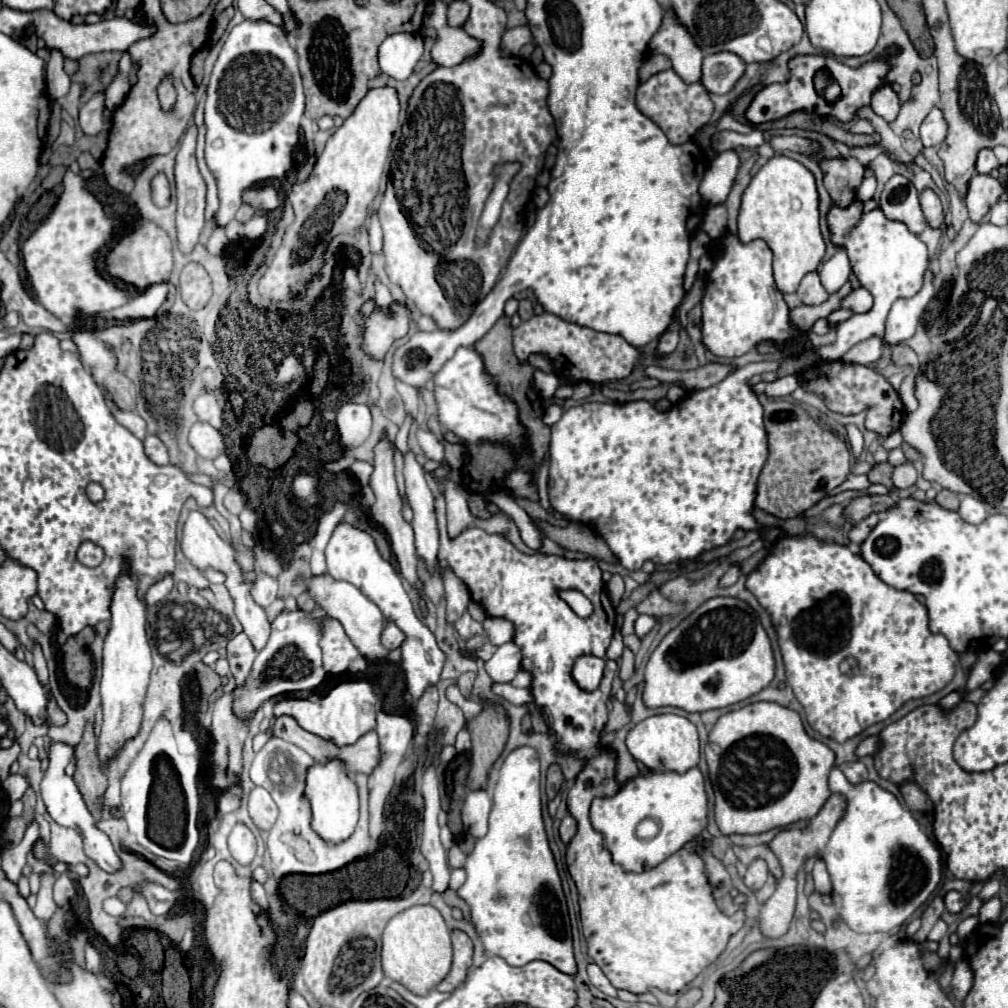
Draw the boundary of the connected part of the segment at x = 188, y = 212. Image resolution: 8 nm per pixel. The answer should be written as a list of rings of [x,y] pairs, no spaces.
[[[192,124],[186,134],[184,140],[180,144],[178,156],[176,156],[176,194],[178,194],[178,212],[176,212],[176,230],[178,230],[178,246],[184,254],[190,254],[192,248],[198,244],[200,232],[206,224],[204,220],[204,206],[206,206],[206,184],[204,178],[196,166],[196,156],[194,156],[194,148],[196,148],[196,136],[198,136],[198,128],[196,124]]]

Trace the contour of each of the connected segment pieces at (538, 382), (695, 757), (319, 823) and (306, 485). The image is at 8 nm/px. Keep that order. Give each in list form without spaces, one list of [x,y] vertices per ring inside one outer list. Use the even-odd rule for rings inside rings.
[[[536,370],[534,378],[532,378],[532,384],[534,384],[534,388],[538,390],[538,394],[542,398],[552,398],[554,392],[556,392],[556,388],[560,386],[560,380],[554,374],[546,374],[546,372]]]
[[[660,714],[660,716],[650,716],[642,720],[628,732],[626,744],[632,756],[650,770],[660,770],[660,772],[668,770],[668,772],[684,774],[686,770],[698,766],[698,760],[700,760],[696,726],[688,718],[678,714]]]
[[[332,760],[310,768],[306,776],[306,796],[312,804],[312,826],[326,842],[342,842],[342,838],[348,838],[354,832],[358,822],[358,790],[348,778],[342,762]]]
[[[298,474],[294,478],[294,494],[298,498],[306,500],[316,492],[316,484],[318,484],[318,476],[316,474]]]

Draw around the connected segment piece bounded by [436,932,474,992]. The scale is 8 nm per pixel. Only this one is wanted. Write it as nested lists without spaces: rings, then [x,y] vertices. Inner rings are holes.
[[[452,932],[452,946],[454,946],[454,960],[450,974],[436,986],[438,992],[452,992],[456,990],[464,978],[468,976],[468,970],[472,966],[472,952],[474,946],[470,938],[464,932]]]

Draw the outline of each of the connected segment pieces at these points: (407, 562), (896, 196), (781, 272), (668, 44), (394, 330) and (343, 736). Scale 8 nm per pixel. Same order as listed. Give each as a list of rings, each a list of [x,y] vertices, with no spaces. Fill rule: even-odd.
[[[380,442],[376,448],[374,448],[374,472],[372,472],[372,478],[370,478],[370,486],[376,494],[376,502],[372,504],[370,508],[370,514],[374,518],[376,524],[380,524],[388,538],[390,538],[390,546],[398,558],[398,568],[400,568],[400,574],[402,578],[406,578],[418,592],[422,592],[422,580],[418,578],[418,572],[416,572],[416,566],[418,566],[418,556],[416,556],[416,546],[414,546],[414,530],[412,530],[412,524],[404,520],[402,516],[402,498],[398,494],[398,488],[396,488],[396,478],[394,478],[394,462],[392,462],[392,454],[394,454],[394,446],[390,442]]]
[[[896,174],[886,182],[880,194],[880,210],[886,218],[904,222],[912,234],[920,234],[928,226],[918,202],[918,192],[906,176]]]
[[[788,156],[770,158],[742,196],[738,214],[738,238],[750,242],[764,238],[774,252],[774,280],[780,292],[796,292],[800,280],[818,268],[824,258],[826,242],[820,232],[818,190],[814,174]]]
[[[666,10],[660,30],[652,36],[648,44],[650,52],[666,54],[672,60],[674,72],[686,82],[694,84],[702,78],[702,52],[686,34],[684,26],[678,26],[672,10]]]
[[[366,302],[362,306],[362,312],[366,314],[366,330],[364,330],[364,344],[362,348],[374,356],[382,358],[392,342],[396,338],[406,336],[408,332],[408,314],[402,306],[392,306],[392,316],[386,318],[380,308],[376,308],[372,302]]]
[[[356,680],[338,684],[326,696],[312,694],[308,700],[282,700],[274,706],[274,712],[292,716],[304,730],[334,740],[338,746],[344,746],[354,744],[362,734],[376,726],[376,702],[378,696],[374,686],[366,680]]]

